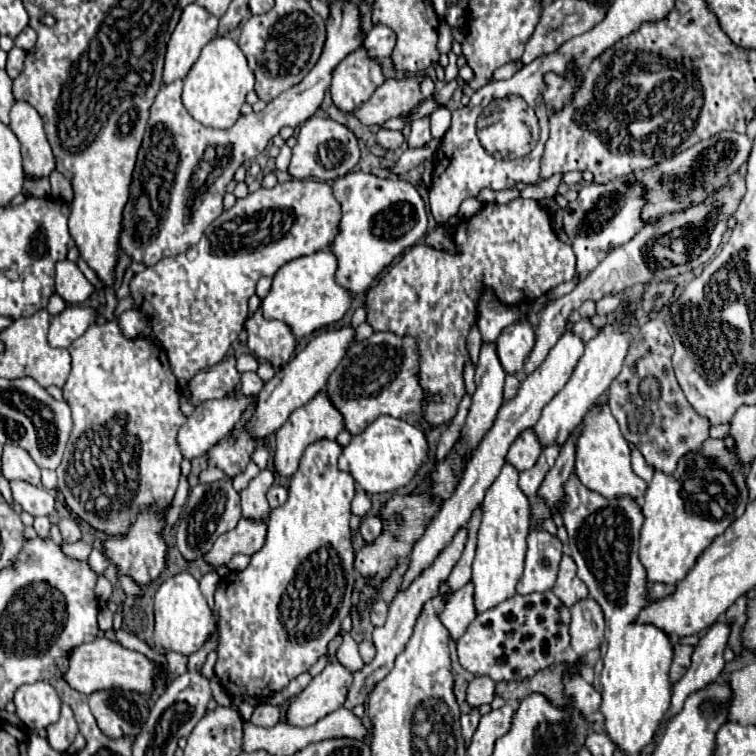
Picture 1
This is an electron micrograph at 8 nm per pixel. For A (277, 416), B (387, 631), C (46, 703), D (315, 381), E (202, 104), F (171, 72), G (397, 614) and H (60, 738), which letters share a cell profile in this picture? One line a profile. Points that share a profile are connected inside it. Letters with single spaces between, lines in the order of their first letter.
A D
B G
C
E
F
H

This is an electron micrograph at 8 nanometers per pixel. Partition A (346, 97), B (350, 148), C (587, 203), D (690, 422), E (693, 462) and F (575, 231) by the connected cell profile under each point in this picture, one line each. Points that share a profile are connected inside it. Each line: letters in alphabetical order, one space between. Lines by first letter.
A
B
C F
D
E

